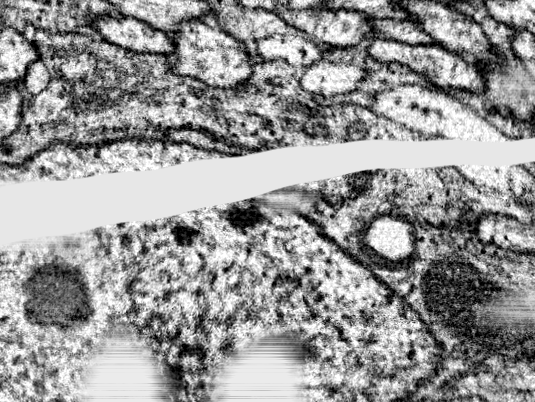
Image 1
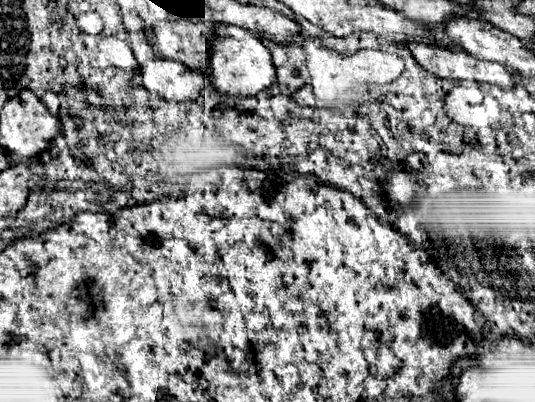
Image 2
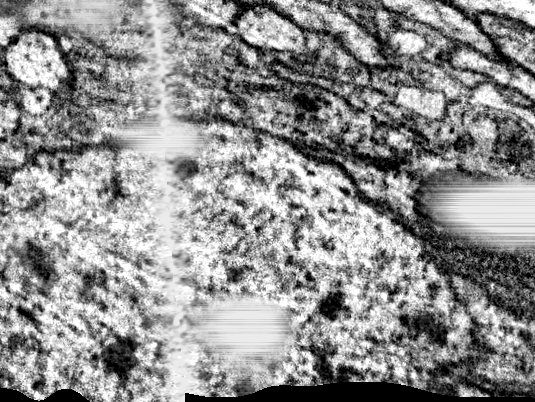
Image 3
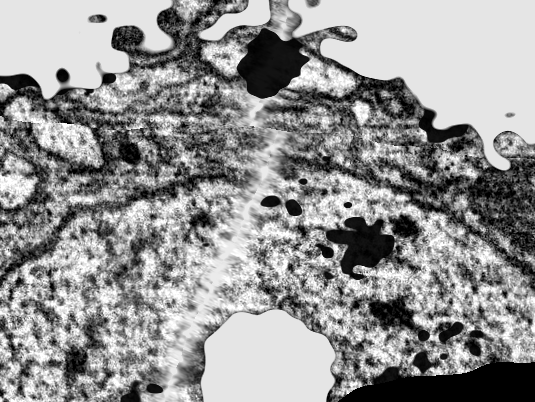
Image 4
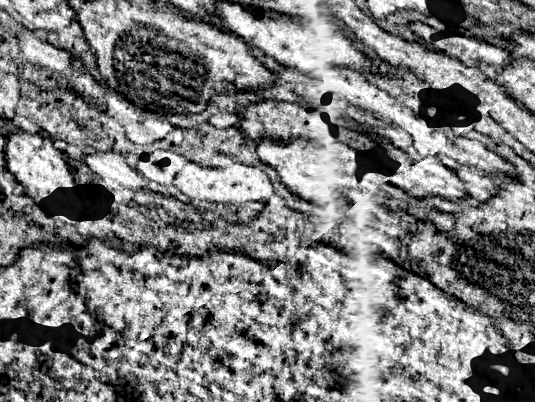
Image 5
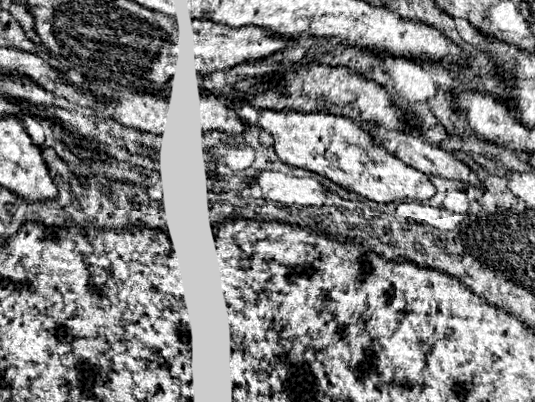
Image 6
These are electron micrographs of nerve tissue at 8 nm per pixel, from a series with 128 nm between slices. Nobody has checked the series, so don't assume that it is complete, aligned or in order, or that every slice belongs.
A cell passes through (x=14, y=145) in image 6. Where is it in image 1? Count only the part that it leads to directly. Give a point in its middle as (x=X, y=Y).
(x=2, y=57)

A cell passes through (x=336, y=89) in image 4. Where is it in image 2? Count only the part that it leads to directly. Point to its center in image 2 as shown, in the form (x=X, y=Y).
(x=238, y=63)

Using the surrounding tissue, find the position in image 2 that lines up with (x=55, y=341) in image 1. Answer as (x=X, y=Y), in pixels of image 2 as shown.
(x=91, y=346)

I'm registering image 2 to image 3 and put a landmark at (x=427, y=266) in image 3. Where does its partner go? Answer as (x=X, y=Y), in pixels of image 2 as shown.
(x=443, y=271)

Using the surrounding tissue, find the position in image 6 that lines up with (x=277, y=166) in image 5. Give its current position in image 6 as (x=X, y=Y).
(x=262, y=126)

